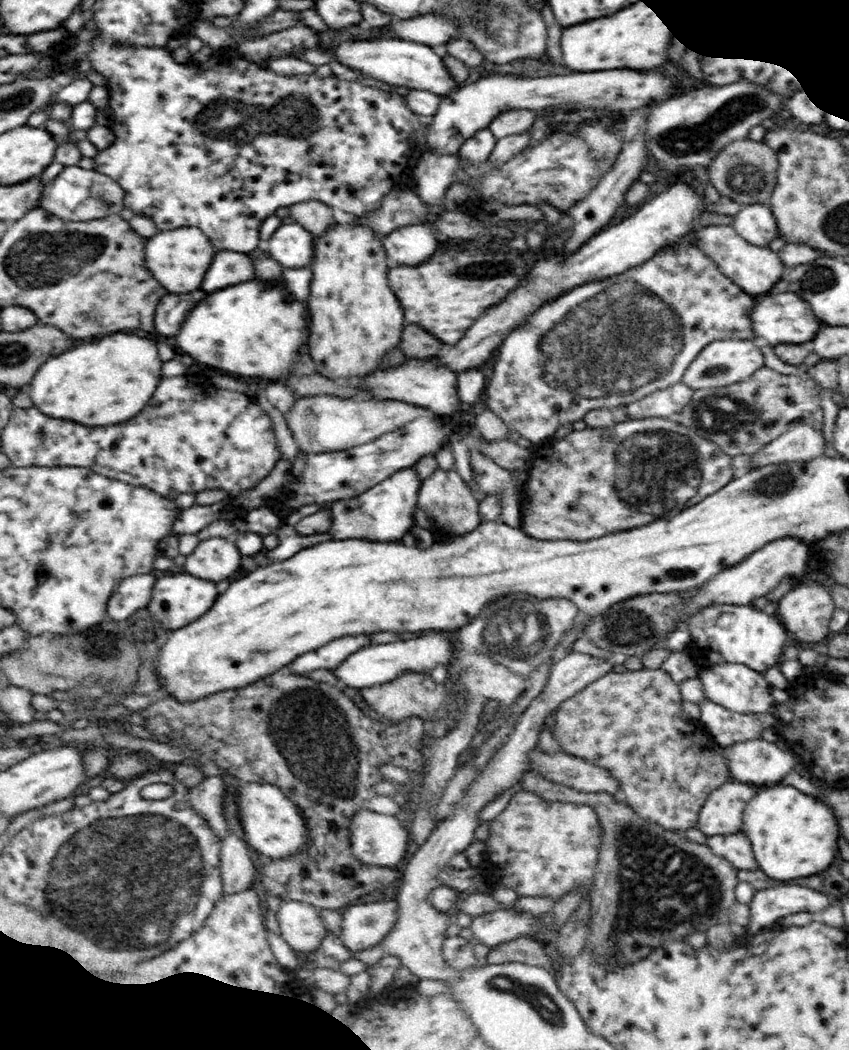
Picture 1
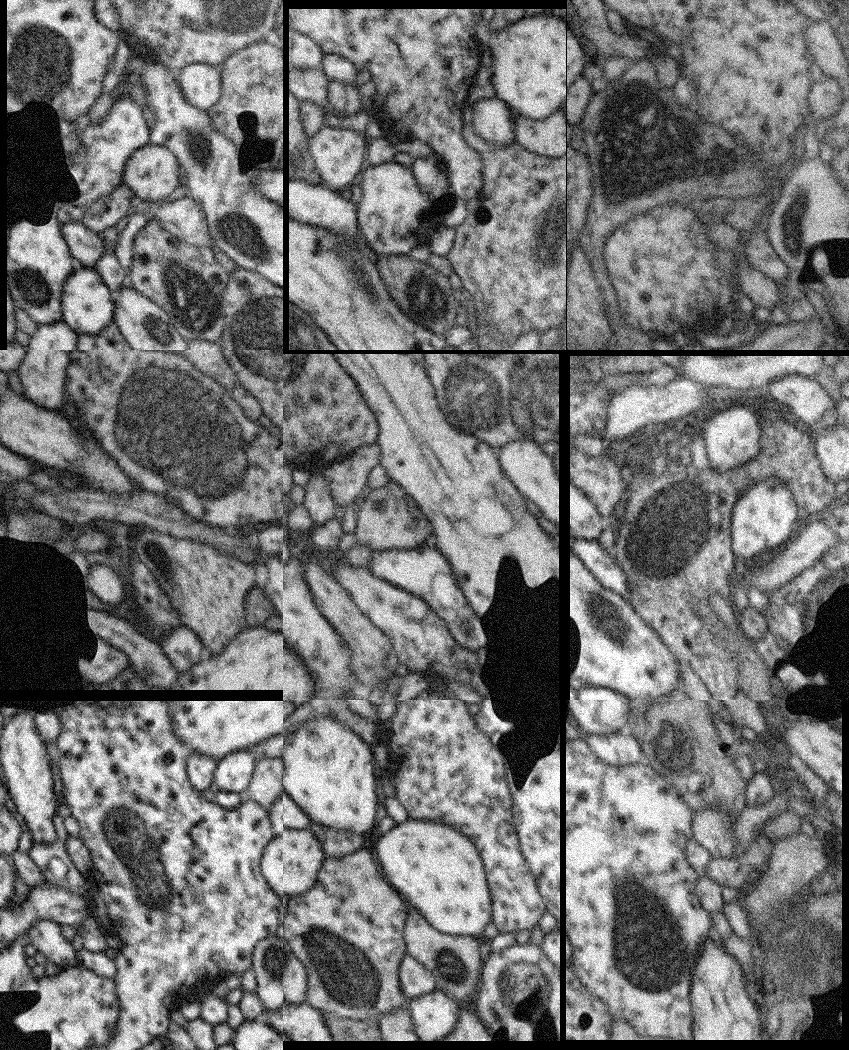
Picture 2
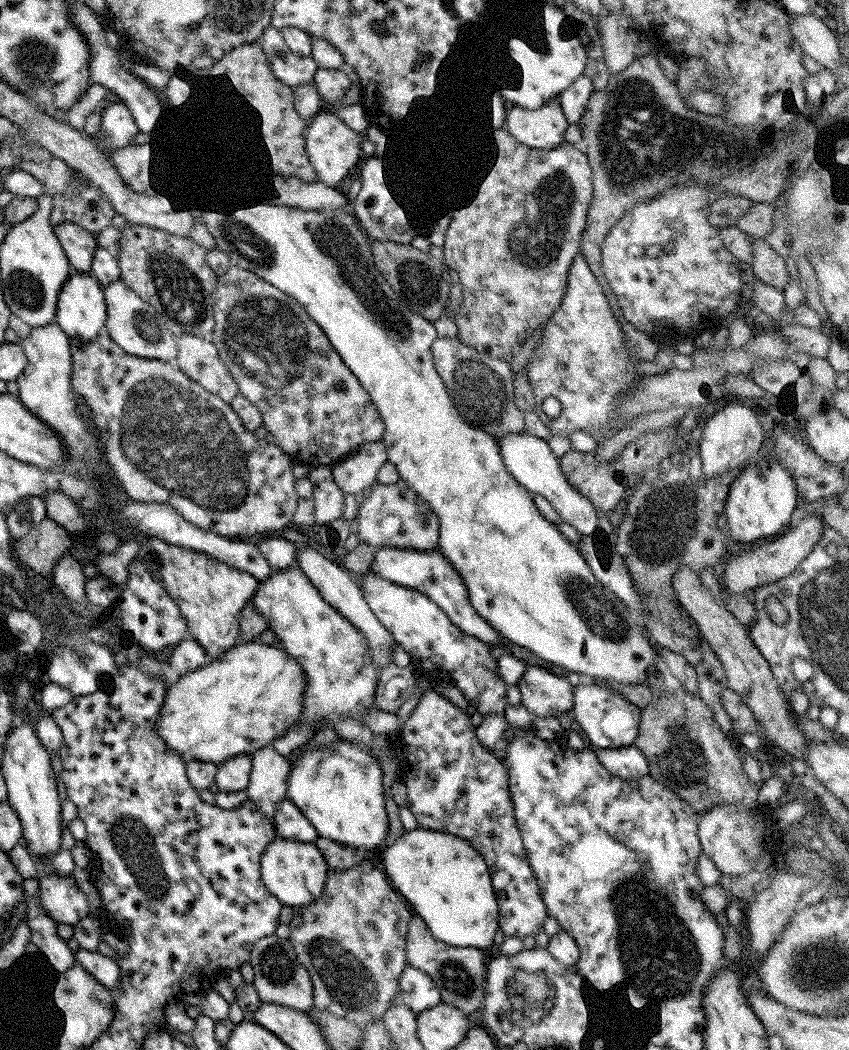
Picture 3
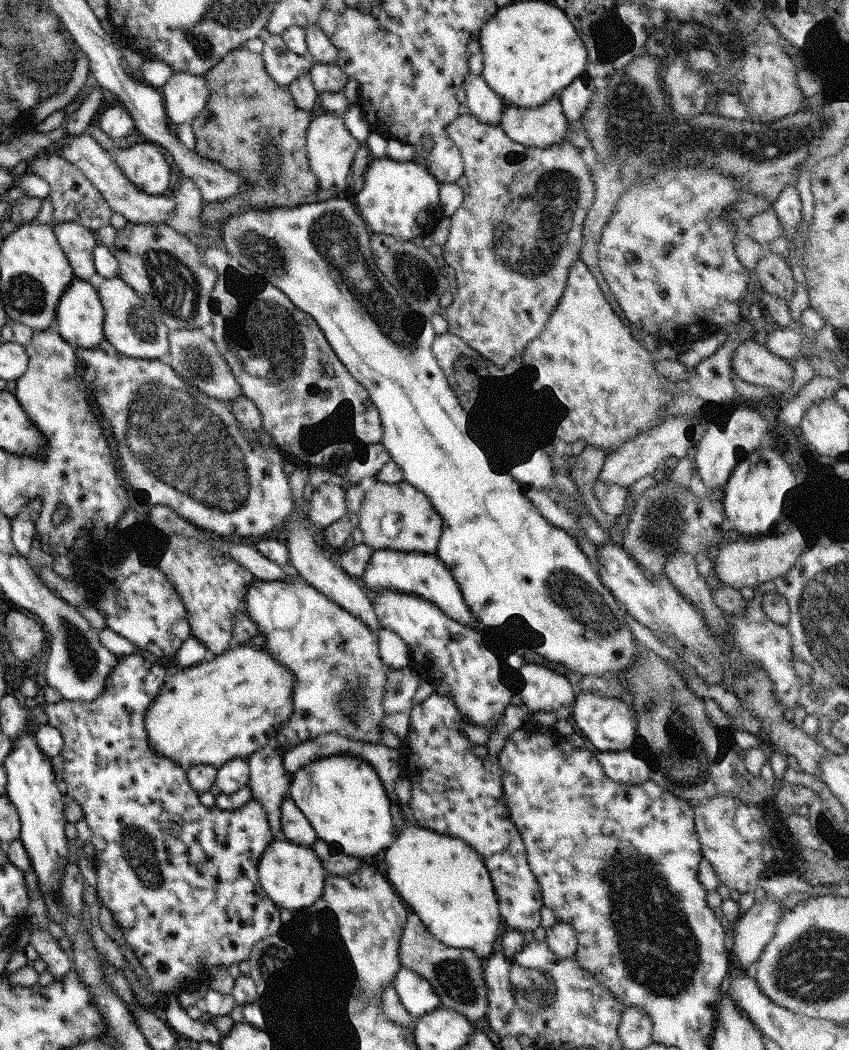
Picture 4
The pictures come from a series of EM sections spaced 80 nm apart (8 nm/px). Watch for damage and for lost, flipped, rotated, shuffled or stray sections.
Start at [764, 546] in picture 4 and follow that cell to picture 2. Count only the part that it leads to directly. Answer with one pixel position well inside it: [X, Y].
[816, 539]

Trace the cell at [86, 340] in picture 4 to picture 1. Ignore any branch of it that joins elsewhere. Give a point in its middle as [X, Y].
[783, 318]

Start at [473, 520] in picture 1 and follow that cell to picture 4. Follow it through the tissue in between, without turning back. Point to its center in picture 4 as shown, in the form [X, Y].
[387, 505]

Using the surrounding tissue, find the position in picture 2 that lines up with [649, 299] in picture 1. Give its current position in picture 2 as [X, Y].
[122, 415]

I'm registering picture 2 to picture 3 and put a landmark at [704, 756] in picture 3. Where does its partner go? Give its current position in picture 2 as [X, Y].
[696, 745]

